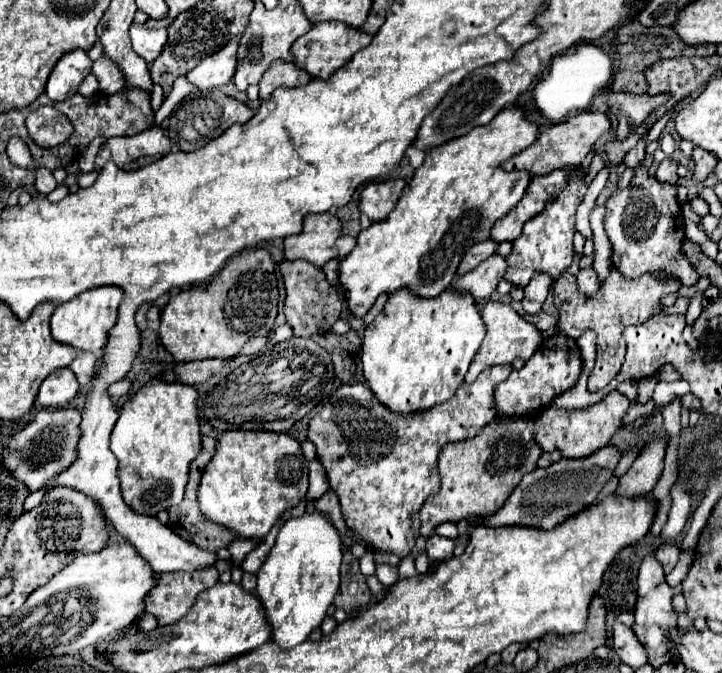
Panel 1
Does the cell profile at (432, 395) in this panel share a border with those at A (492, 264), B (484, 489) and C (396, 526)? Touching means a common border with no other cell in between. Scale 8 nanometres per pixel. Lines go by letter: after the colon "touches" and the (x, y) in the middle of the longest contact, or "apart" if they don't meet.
A: touches (465, 293)
B: apart
C: touches (409, 412)

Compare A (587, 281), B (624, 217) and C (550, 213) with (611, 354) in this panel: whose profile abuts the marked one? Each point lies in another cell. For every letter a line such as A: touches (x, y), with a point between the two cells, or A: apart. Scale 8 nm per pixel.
A: touches (582, 291)
B: touches (647, 273)
C: touches (560, 275)

